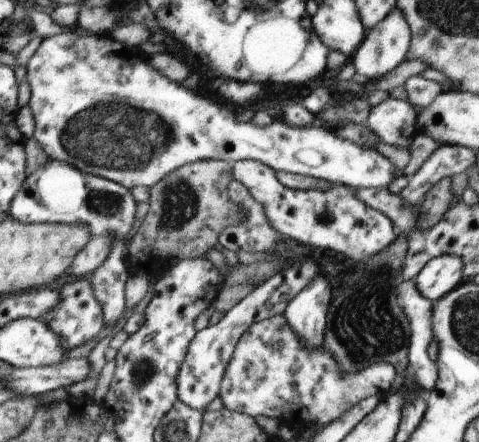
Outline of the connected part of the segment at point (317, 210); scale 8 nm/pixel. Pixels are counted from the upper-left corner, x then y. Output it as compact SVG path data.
M238 160L232 164L232 178L238 182L242 182L250 196L257 200L264 206L266 218L270 222L272 228L276 228L280 234L298 240L300 245L306 245L311 248L328 248L328 250L336 250L336 252L344 252L348 258L352 260L368 260L370 256L386 250L394 240L396 240L397 229L394 227L393 222L382 212L366 206L354 192L356 188L352 186L344 186L344 184L332 184L330 190L322 192L316 188L308 188L308 190L288 188L284 186L276 178L276 170L266 166L263 162L258 160Z

